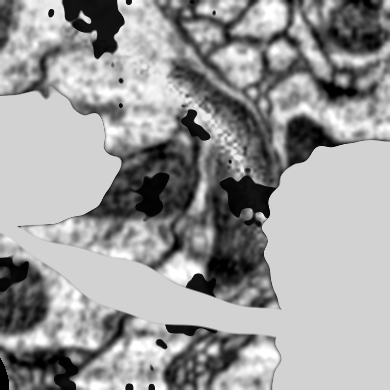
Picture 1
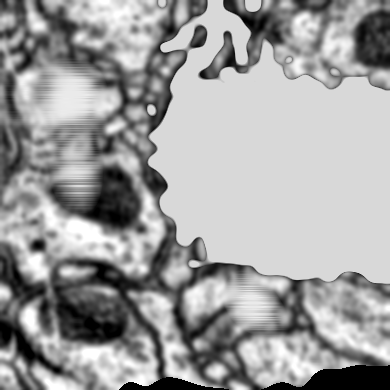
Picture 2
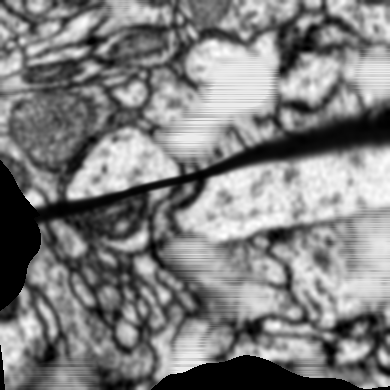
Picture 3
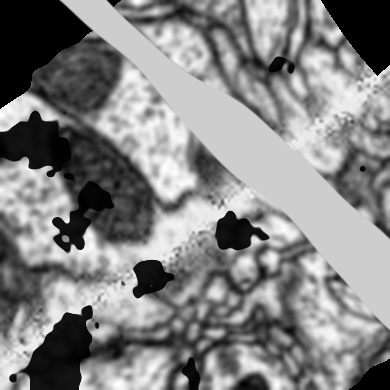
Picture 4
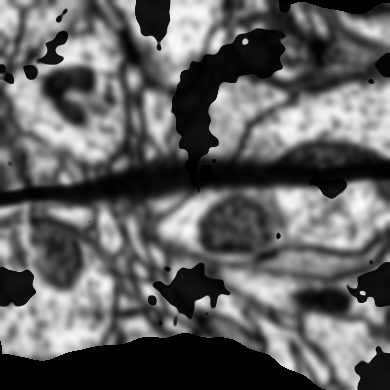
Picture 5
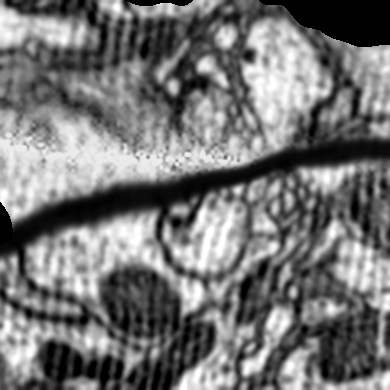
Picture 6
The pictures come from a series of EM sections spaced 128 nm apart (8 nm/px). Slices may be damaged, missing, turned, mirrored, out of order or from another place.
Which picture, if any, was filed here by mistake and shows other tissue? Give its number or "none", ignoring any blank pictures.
3

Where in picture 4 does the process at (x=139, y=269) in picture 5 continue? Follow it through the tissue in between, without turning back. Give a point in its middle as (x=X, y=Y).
(x=332, y=89)

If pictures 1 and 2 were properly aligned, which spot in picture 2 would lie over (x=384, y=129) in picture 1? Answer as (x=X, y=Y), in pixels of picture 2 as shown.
(x=33, y=238)

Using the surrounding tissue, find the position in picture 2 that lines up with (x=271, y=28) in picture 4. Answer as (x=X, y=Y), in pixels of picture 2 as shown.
(x=347, y=318)

